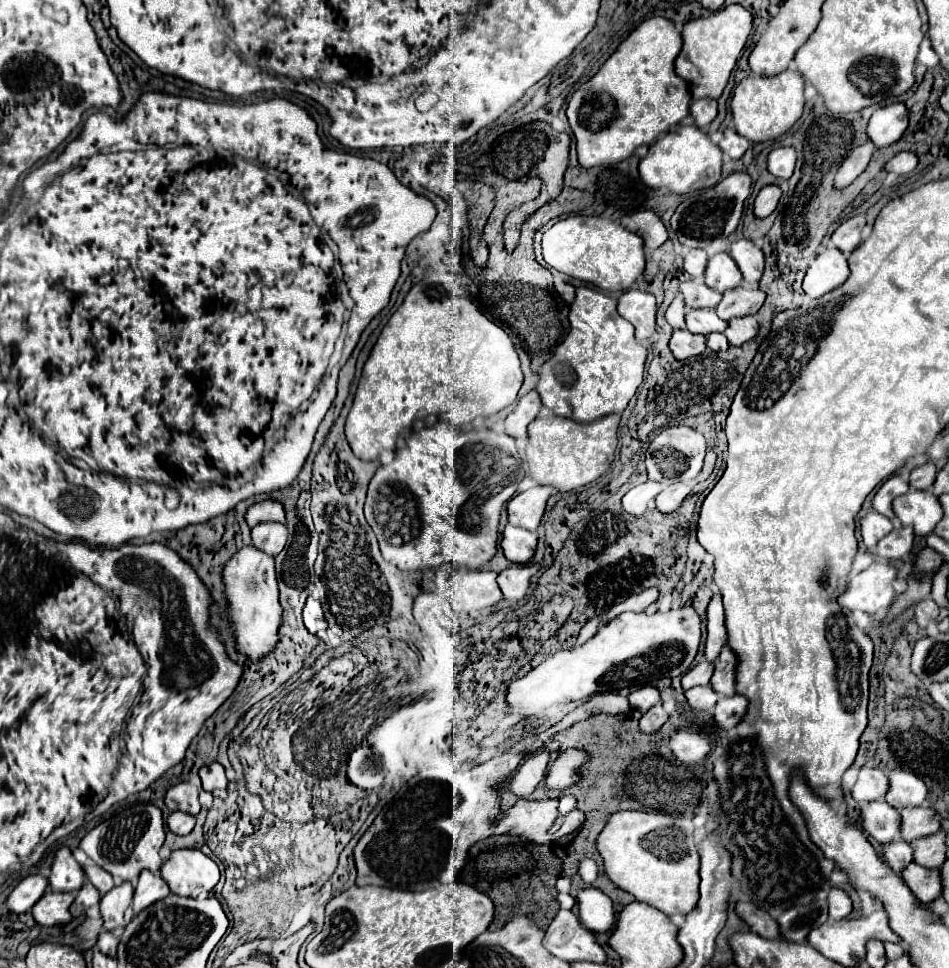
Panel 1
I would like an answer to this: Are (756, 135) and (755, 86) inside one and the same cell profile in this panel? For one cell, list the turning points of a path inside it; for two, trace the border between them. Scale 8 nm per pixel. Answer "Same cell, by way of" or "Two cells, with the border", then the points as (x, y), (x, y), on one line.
Same cell, by way of (750, 112)

